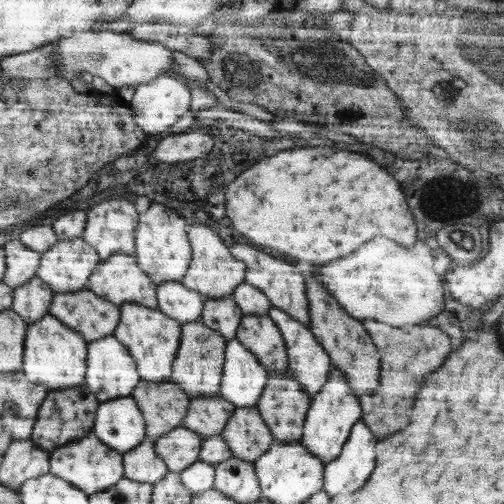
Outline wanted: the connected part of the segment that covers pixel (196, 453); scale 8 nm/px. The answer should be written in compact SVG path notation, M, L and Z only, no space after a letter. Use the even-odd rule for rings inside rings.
M182 425L166 432L154 443L154 452L162 458L170 472L182 472L199 460L205 439Z

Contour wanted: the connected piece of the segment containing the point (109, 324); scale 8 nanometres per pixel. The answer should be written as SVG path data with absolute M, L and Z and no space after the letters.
M88 286L78 292L62 292L62 294L56 292L50 313L62 324L78 332L89 345L113 335L122 318L122 310L117 304L112 304L102 296L96 296Z

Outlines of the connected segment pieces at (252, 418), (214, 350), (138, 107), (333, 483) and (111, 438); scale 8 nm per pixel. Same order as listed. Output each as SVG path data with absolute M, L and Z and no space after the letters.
M236 408L221 432L232 456L252 462L260 459L274 444L270 428L264 424L260 412L252 408Z
M200 320L184 322L182 328L182 343L172 367L170 381L182 392L188 393L191 399L199 398L200 395L218 395L226 362L226 340Z
M158 76L156 80L150 80L148 84L140 84L135 87L129 107L135 114L136 124L148 134L163 134L172 124L178 122L178 118L188 112L190 108L190 89L187 84L172 77Z
M360 419L352 427L350 438L343 446L343 452L332 462L324 465L323 492L338 496L342 492L356 492L360 490L366 480L370 478L376 462L374 462L374 446L376 436Z
M122 396L99 403L96 414L94 436L108 448L124 455L143 442L146 424L134 398Z

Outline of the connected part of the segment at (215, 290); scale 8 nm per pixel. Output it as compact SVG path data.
M204 224L192 226L191 249L194 253L194 258L191 260L192 268L188 268L187 275L184 276L184 280L181 280L188 290L199 292L207 299L224 298L233 294L235 288L245 282L247 266L243 261L235 260L231 256L230 248L224 245L224 241L208 226Z

